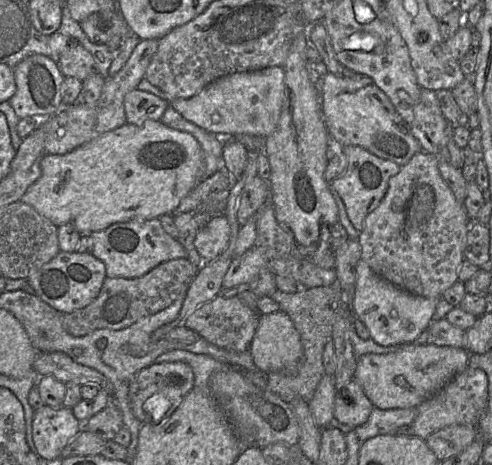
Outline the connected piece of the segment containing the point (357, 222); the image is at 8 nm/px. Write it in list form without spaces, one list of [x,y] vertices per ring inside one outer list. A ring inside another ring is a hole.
[[[359,146],[342,147],[342,152],[347,160],[346,169],[330,183],[330,187],[342,200],[350,222],[360,233],[366,216],[378,206],[387,191],[389,179],[400,171],[401,166]]]

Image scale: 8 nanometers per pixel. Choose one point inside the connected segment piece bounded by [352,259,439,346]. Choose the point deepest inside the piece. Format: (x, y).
(393, 316)

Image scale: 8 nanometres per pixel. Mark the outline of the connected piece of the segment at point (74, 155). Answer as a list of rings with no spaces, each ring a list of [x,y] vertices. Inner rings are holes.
[[[146,120],[140,125],[126,123],[107,131],[66,154],[46,154],[40,167],[41,176],[20,201],[32,206],[57,227],[70,225],[81,235],[89,235],[115,223],[159,219],[171,214],[182,198],[203,179],[203,151],[190,133],[170,128],[160,120]]]

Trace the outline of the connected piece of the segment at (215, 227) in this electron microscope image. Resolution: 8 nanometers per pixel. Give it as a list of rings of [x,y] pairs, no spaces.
[[[224,215],[213,216],[198,230],[194,246],[203,263],[216,259],[224,252],[229,242],[230,232],[229,223]]]

